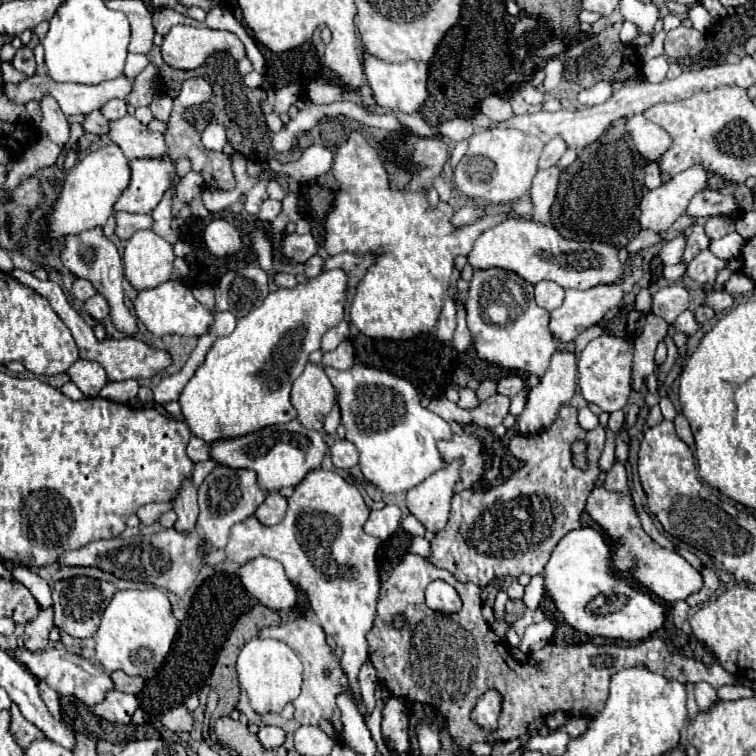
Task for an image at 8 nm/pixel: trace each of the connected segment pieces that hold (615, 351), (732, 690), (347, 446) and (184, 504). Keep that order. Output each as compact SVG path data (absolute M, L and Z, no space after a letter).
M611 334L591 340L579 354L579 388L583 398L597 404L603 412L621 410L631 394L631 366L633 366L633 342L629 338L617 338Z
M723 686L717 690L717 696L721 700L737 700L737 698L749 698L753 696L753 690L747 686Z
M337 438L335 444L329 450L331 450L331 460L333 460L335 468L349 470L349 468L357 466L359 454L357 454L357 448L349 440L339 440Z
M185 482L183 490L179 492L179 496L175 498L175 512L177 512L177 522L175 522L175 530L179 532L193 532L195 524L197 524L197 490L193 488L191 482Z

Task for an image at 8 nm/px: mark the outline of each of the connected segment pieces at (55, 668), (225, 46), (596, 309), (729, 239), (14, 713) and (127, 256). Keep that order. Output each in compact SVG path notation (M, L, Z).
M51 646L51 648L41 650L41 652L15 650L15 652L11 652L11 656L17 662L23 662L33 676L37 676L39 680L47 682L57 694L75 696L81 702L85 702L87 706L93 706L93 704L101 702L103 700L103 694L107 690L113 690L113 682L105 674L105 670L103 670L103 666L99 662L91 662L91 660L85 660L83 656L77 656L73 652L67 652L63 646Z
M173 26L161 46L163 62L183 70L199 68L215 52L229 52L235 60L245 56L245 48L233 32L213 28Z
M633 254L629 258L629 266L623 268L623 276L615 284L601 284L601 286L595 286L589 290L567 290L563 304L551 312L549 328L551 328L553 336L559 338L559 342L563 342L563 344L575 340L581 332L585 332L587 328L597 324L611 308L615 308L621 302L621 298L633 290L633 286L641 280L641 276L643 276L643 256Z
M731 232L731 234L723 236L723 238L711 240L709 250L711 250L715 256L723 258L723 260L731 260L731 258L737 258L737 256L739 256L743 242L745 242L745 240L743 240L737 232Z
M11 704L9 708L11 712L11 734L15 736L15 742L21 746L21 748L27 748L33 740L43 740L43 732L31 724L29 720L25 720L19 712L19 708L15 708L15 704Z
M137 230L123 252L125 276L135 290L155 288L171 280L173 260L173 244L153 230Z

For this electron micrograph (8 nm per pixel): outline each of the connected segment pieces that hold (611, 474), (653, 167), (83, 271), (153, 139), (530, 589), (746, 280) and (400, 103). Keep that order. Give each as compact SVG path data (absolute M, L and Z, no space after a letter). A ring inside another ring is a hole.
M615 460L613 468L607 472L607 478L605 478L605 488L607 488L607 490L617 490L617 492L625 492L625 494L629 494L625 466L623 466L619 460Z
M649 162L645 168L645 186L649 190L653 190L653 188L659 188L661 184L663 184L663 180L661 180L661 172L659 172L657 162Z
M93 228L93 230L81 232L77 236L67 236L65 238L65 248L61 252L61 260L63 260L63 264L77 278L85 278L85 280L93 282L93 286L97 288L97 292L103 294L109 300L111 320L113 320L115 328L121 330L121 332L125 332L127 336L133 336L137 332L137 322L135 322L135 316L123 304L123 288L121 288L121 282L123 282L123 264L121 264L121 258L119 258L119 252L117 252L115 244L109 242L103 236L101 228Z
M129 114L121 120L111 122L109 136L123 150L127 158L167 158L171 160L163 134L149 132L145 124L141 124L137 118Z
M533 576L531 582L525 586L525 596L523 596L523 604L531 610L539 608L539 602L543 598L543 576Z
M733 273L729 281L725 284L724 290L731 295L745 294L755 288L754 282L744 273ZM732 276L740 276L739 279L732 279Z
M363 52L363 70L365 70L369 86L375 92L377 104L383 108L391 108L393 112L417 114L429 96L427 94L427 64L423 64L423 62L407 60L401 64L389 64L389 62L383 62L383 60Z

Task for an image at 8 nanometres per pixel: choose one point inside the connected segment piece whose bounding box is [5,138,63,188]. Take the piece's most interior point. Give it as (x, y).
(45, 153)

